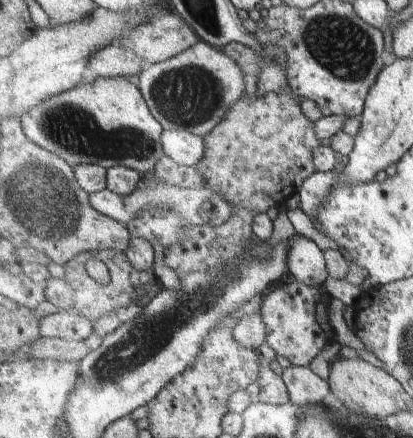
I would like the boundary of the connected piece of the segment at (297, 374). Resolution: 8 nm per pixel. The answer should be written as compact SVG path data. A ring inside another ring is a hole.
M293 365L284 369L282 376L290 390L291 403L299 405L303 409L308 404L321 403L330 394L329 381L314 374L309 367Z

